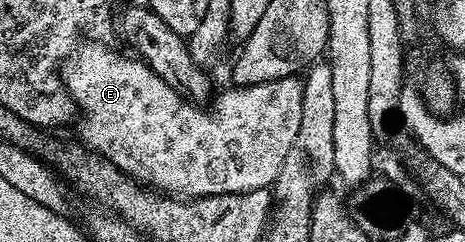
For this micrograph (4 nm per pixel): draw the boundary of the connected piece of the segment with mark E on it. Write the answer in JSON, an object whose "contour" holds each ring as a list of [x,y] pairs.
{"contour":[[[103,42],[80,43],[61,68],[63,84],[74,98],[78,112],[78,139],[86,148],[113,162],[117,170],[138,184],[176,198],[241,194],[274,185],[289,150],[295,145],[297,130],[301,130],[303,81],[298,75],[228,87],[228,92],[221,93],[214,101],[216,112],[206,112],[206,107],[193,104],[178,94],[143,96],[145,65],[142,59],[118,56],[107,47],[111,46]]]}

